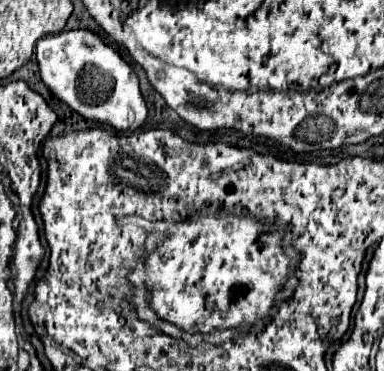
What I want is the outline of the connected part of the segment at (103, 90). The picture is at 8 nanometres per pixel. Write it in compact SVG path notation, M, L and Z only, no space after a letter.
M72 29L46 35L36 45L36 61L50 91L84 119L104 123L114 131L136 131L144 123L148 107L140 93L138 77L132 77L130 65L96 33Z

